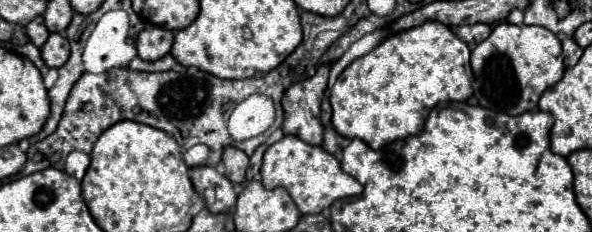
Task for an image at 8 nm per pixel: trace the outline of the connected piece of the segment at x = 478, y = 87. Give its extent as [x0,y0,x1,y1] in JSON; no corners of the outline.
[472,22,564,116]

